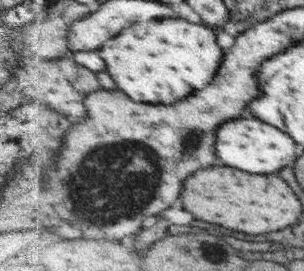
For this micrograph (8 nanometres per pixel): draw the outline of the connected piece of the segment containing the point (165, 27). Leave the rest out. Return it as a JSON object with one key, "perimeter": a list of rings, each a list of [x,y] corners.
{"perimeter":[[[161,18],[161,20],[133,24],[129,32],[125,30],[113,40],[107,40],[101,48],[101,56],[107,62],[107,72],[113,76],[117,88],[129,94],[129,98],[133,98],[135,102],[173,104],[193,94],[193,90],[201,90],[213,82],[223,60],[223,50],[217,46],[217,38],[213,30],[201,24],[191,24],[181,18]]]}

